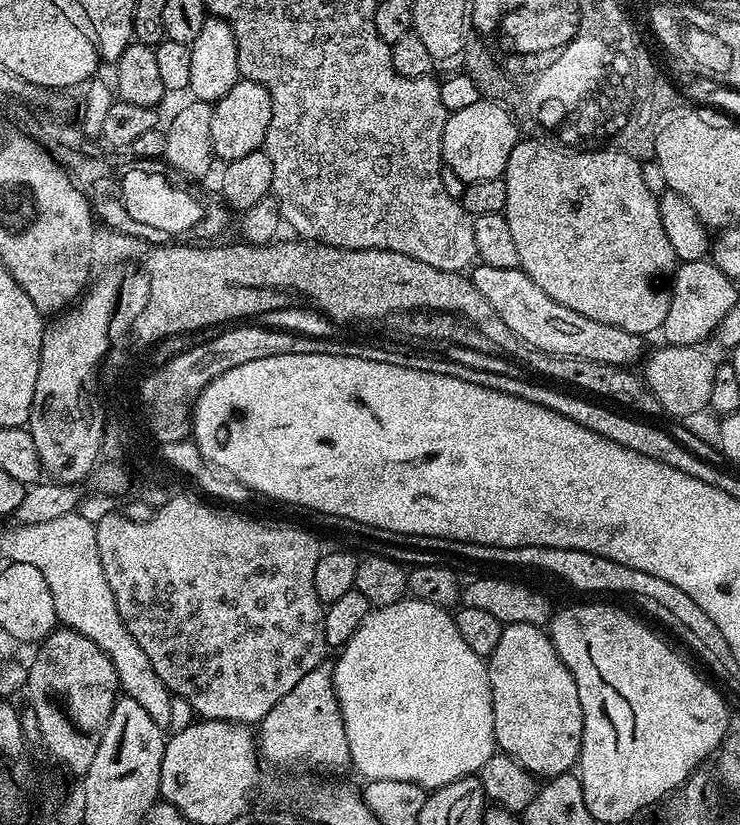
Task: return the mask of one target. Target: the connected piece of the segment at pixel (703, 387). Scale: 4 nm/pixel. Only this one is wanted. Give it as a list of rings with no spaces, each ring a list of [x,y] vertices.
[[[665,343],[664,348],[656,348],[647,353],[643,361],[642,379],[649,390],[658,398],[661,409],[672,416],[687,418],[690,414],[708,408],[710,390],[714,386],[717,361],[711,360],[700,346],[678,346]]]

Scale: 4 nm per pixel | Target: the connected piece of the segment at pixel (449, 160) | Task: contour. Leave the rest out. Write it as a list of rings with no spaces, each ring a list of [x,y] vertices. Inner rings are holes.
[[[481,98],[466,110],[451,113],[442,130],[442,164],[454,170],[465,184],[482,178],[501,178],[518,139],[518,129],[511,113],[503,104]]]

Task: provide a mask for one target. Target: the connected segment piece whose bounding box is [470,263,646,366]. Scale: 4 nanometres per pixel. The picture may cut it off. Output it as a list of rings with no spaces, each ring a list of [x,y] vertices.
[[[477,263],[471,269],[470,279],[478,294],[490,302],[498,318],[502,318],[514,335],[526,341],[531,348],[541,348],[544,352],[553,352],[555,356],[577,356],[617,366],[632,366],[636,359],[639,361],[645,355],[645,337],[618,330],[618,326],[606,326],[606,322],[594,322],[594,318],[586,318],[574,310],[566,310],[566,306],[554,302],[550,294],[534,286],[521,268]]]

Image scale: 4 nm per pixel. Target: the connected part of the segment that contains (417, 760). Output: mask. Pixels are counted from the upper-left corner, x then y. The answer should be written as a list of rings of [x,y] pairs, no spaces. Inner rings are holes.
[[[411,598],[399,600],[390,606],[373,607],[362,622],[362,626],[358,626],[358,630],[354,630],[354,634],[345,642],[344,647],[339,649],[337,656],[340,657],[332,668],[332,681],[340,703],[342,722],[346,726],[346,742],[350,746],[348,759],[351,767],[353,769],[356,767],[357,774],[364,776],[365,781],[414,782],[419,788],[435,790],[455,780],[461,780],[463,776],[476,776],[481,766],[497,751],[494,734],[494,702],[490,690],[488,665],[485,657],[474,654],[474,650],[466,646],[466,641],[462,639],[453,613],[449,609]]]

